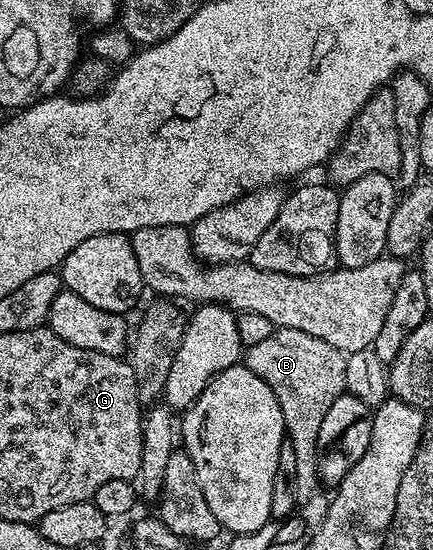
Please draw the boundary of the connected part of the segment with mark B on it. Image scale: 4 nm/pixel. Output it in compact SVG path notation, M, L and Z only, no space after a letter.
M276 328L269 338L245 352L245 367L266 382L281 406L285 436L297 458L295 493L299 506L307 504L321 488L318 462L321 421L329 406L333 406L345 391L346 361L345 353L329 346L329 342L313 338L313 334L305 334L305 330L292 328Z

